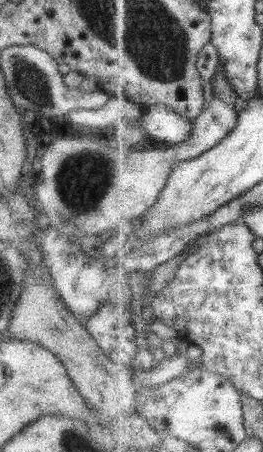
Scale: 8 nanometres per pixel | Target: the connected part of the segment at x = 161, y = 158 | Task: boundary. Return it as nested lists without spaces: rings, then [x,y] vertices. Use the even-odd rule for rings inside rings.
[[[220,98],[212,99],[206,103],[206,108],[200,118],[194,121],[192,137],[166,148],[147,150],[138,143],[138,147],[135,149],[135,144],[131,147],[131,141],[126,145],[122,142],[113,145],[113,143],[103,141],[100,137],[52,140],[48,144],[46,152],[39,154],[37,161],[42,164],[40,181],[34,183],[36,202],[44,220],[52,227],[60,228],[60,234],[64,234],[70,242],[86,245],[86,247],[93,247],[98,240],[110,233],[129,232],[131,229],[129,222],[142,218],[160,200],[160,194],[170,182],[176,164],[194,160],[202,154],[210,152],[212,148],[216,148],[234,132],[234,129],[238,127],[238,119],[240,119],[240,105],[240,103],[228,103]]]

